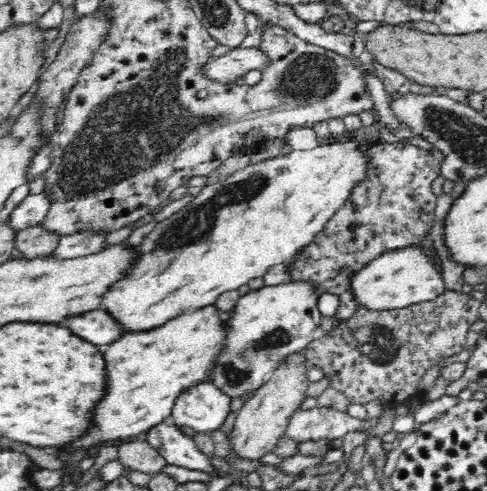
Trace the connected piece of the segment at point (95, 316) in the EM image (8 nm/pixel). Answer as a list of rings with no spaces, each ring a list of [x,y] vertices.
[[[94,310],[90,314],[82,314],[82,318],[74,318],[74,322],[64,324],[70,326],[70,330],[78,330],[82,338],[90,338],[94,344],[112,344],[126,334],[120,320],[116,320],[108,310]]]

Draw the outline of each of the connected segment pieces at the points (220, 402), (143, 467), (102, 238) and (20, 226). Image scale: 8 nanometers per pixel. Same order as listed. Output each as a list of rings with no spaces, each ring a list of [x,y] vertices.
[[[214,383],[200,384],[181,394],[170,421],[208,435],[214,430],[220,430],[232,410],[233,399],[226,391]]]
[[[144,438],[124,443],[118,447],[118,459],[130,468],[153,475],[166,466],[166,459]]]
[[[80,229],[72,234],[62,235],[58,248],[52,256],[57,258],[78,258],[96,254],[108,245],[108,231],[102,229]]]
[[[44,191],[41,194],[28,195],[10,213],[9,218],[12,227],[21,231],[26,227],[34,226],[37,221],[42,222],[48,216],[52,200],[51,195]]]

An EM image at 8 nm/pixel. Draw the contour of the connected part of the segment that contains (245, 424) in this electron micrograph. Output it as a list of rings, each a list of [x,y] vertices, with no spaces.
[[[304,349],[287,354],[282,362],[272,370],[266,382],[257,389],[254,396],[236,412],[232,431],[227,435],[232,452],[240,458],[258,459],[273,452],[280,438],[288,432],[288,422],[294,412],[300,410],[308,395],[310,380],[306,377],[310,369]]]

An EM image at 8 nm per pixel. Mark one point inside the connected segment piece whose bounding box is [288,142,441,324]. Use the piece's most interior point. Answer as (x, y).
(394, 207)

